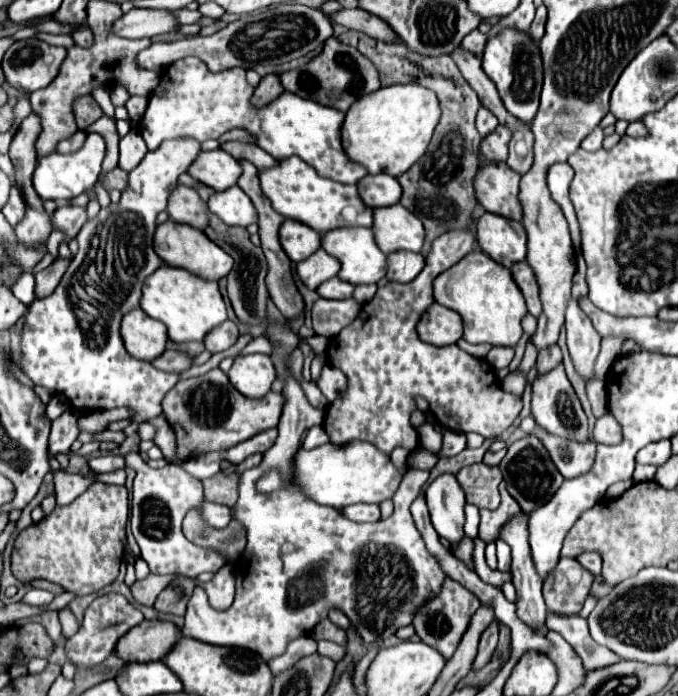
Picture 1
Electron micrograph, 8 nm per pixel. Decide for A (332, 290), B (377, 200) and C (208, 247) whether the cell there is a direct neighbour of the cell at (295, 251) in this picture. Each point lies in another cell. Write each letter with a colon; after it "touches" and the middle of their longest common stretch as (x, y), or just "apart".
A: apart
B: apart
C: apart

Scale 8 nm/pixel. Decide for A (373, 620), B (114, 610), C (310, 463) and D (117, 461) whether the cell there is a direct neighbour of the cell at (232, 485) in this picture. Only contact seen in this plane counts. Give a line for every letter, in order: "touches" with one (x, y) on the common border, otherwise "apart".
A: touches (238, 491)
B: apart
C: apart
D: apart

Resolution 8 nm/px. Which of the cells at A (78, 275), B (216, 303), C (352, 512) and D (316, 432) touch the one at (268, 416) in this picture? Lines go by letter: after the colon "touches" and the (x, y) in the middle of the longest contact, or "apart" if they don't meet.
A: touches (166, 394)
B: apart
C: apart
D: apart

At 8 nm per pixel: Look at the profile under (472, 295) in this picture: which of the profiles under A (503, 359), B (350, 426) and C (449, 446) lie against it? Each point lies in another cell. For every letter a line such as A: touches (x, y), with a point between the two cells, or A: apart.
A: touches (503, 345)
B: touches (445, 271)
C: apart

